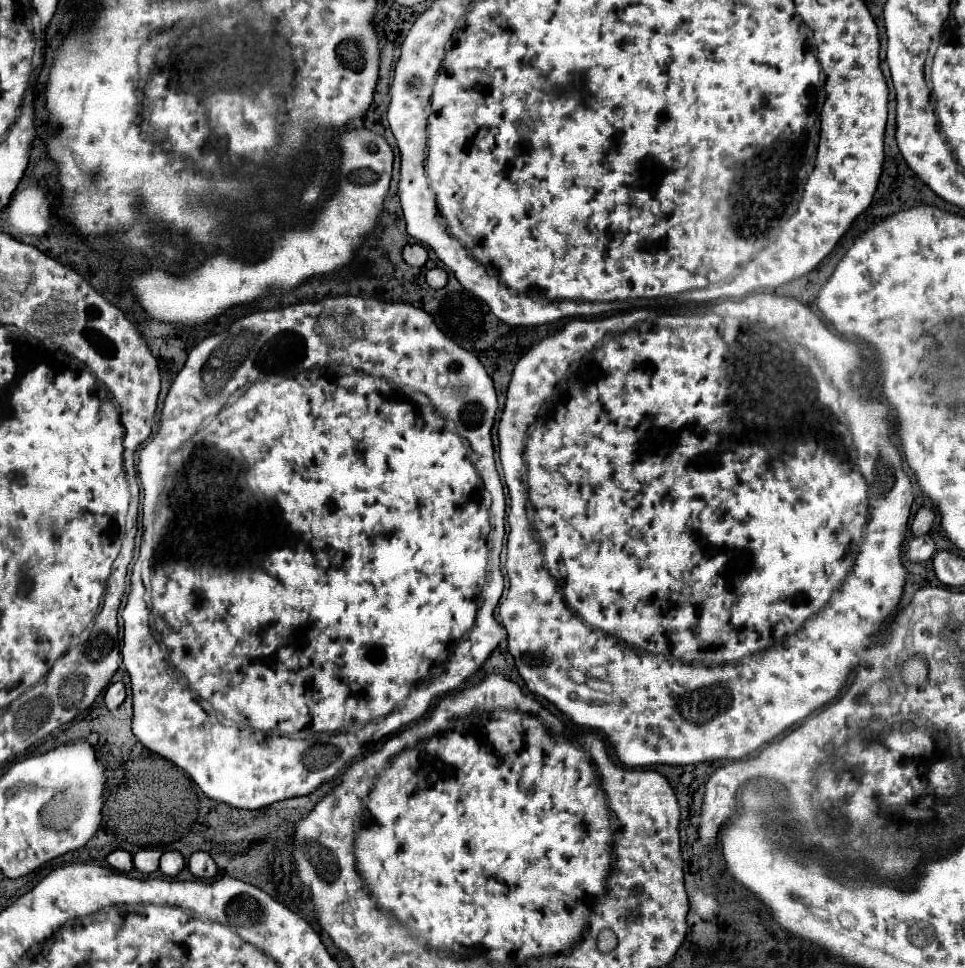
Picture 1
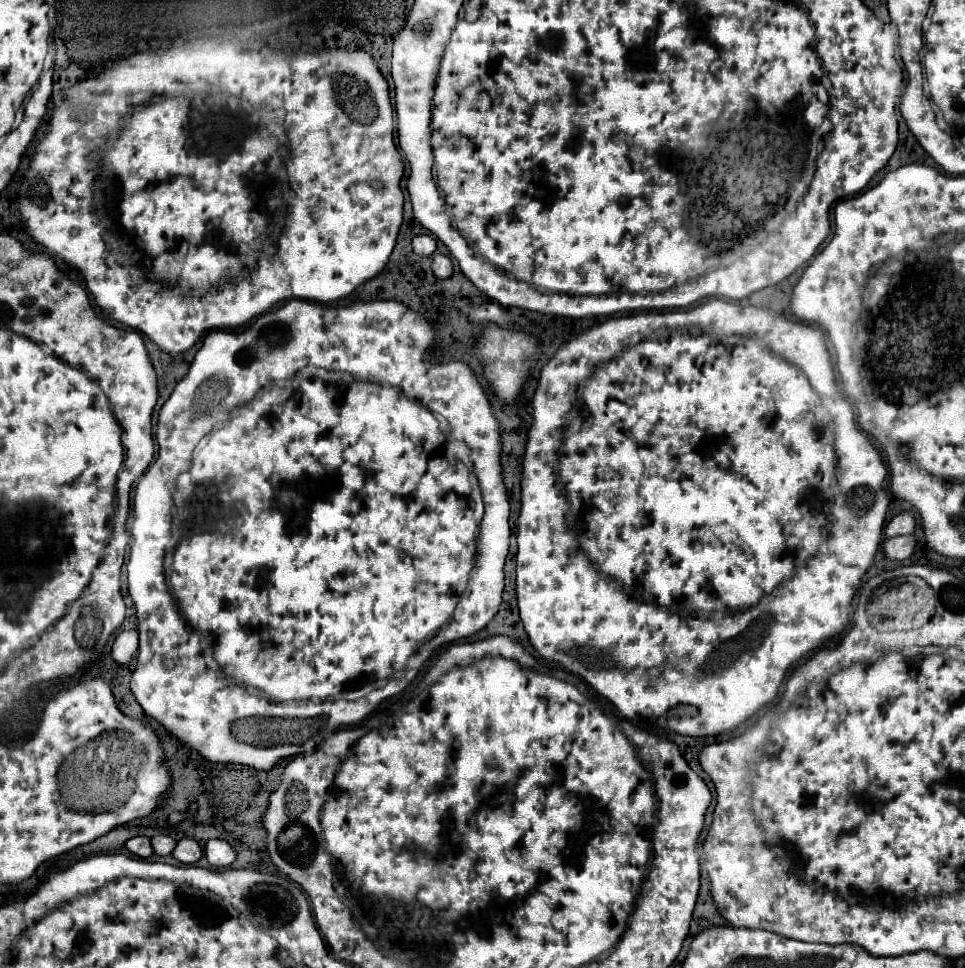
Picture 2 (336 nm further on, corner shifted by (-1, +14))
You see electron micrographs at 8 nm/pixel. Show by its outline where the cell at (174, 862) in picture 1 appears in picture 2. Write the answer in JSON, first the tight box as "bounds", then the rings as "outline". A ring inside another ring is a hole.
{"bounds":[172,838,202,866],"outline":[[[182,838],[182,840],[176,844],[172,856],[174,856],[178,862],[182,862],[182,864],[188,864],[188,866],[190,866],[190,864],[196,864],[196,862],[202,858],[202,846],[200,846],[196,840],[192,840],[192,838]]]}

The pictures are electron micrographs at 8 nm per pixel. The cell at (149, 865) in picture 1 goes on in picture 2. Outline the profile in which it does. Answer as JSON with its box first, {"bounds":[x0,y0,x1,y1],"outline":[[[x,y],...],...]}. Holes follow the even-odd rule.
{"bounds":[152,836,176,856],"outline":[[[154,836],[152,838],[152,848],[154,848],[154,854],[158,856],[168,856],[176,846],[176,840],[170,838],[170,836]]]}

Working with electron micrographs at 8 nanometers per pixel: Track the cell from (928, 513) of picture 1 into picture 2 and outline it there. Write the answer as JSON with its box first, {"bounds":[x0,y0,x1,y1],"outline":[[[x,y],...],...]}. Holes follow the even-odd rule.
{"bounds":[884,512,916,538],"outline":[[[900,512],[898,516],[894,516],[894,518],[886,524],[884,534],[886,534],[888,538],[912,534],[912,532],[914,532],[914,526],[916,526],[916,518],[912,516],[912,512]]]}

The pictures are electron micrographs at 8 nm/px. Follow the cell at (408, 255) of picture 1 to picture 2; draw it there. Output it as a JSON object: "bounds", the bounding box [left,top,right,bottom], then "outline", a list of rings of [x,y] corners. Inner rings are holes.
{"bounds":[412,234,436,256],"outline":[[[420,234],[420,236],[414,236],[412,248],[414,248],[414,252],[416,252],[418,256],[430,256],[430,254],[434,254],[434,250],[436,250],[436,242],[434,242],[434,238],[428,236],[428,234]]]}

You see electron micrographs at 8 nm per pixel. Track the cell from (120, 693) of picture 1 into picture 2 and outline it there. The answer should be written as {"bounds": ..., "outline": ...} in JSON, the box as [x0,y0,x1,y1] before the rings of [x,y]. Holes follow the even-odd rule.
{"bounds":[112,630,138,664],"outline":[[[136,630],[120,632],[112,644],[112,660],[116,664],[128,664],[136,654],[136,650],[138,650],[138,632]]]}

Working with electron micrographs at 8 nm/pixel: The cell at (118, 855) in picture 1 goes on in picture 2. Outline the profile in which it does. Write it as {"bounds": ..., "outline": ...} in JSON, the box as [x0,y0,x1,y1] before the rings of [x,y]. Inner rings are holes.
{"bounds":[126,836,152,858],"outline":[[[136,836],[136,838],[130,838],[126,842],[126,848],[134,854],[134,856],[140,856],[140,858],[148,858],[152,856],[152,846],[150,846],[150,838],[146,836]]]}

